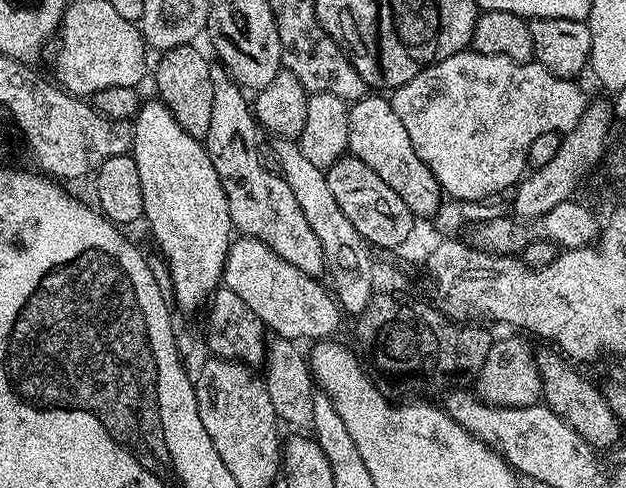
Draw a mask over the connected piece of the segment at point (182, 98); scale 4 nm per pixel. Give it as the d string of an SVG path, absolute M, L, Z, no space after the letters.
M195 45L179 46L173 50L165 50L159 55L160 63L156 66L156 90L159 101L163 102L166 108L182 124L184 131L195 138L204 139L210 132L210 115L214 109L214 84L210 80L210 62L204 59L200 50L195 50Z

